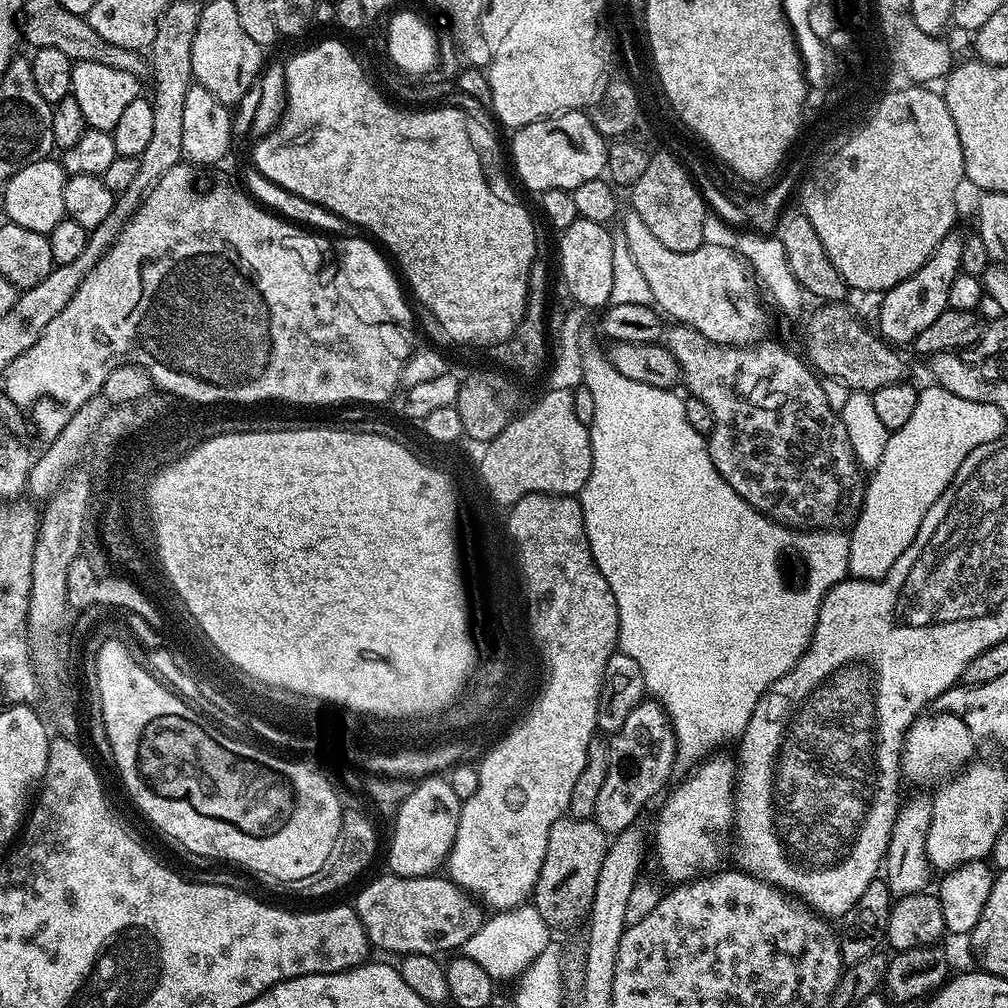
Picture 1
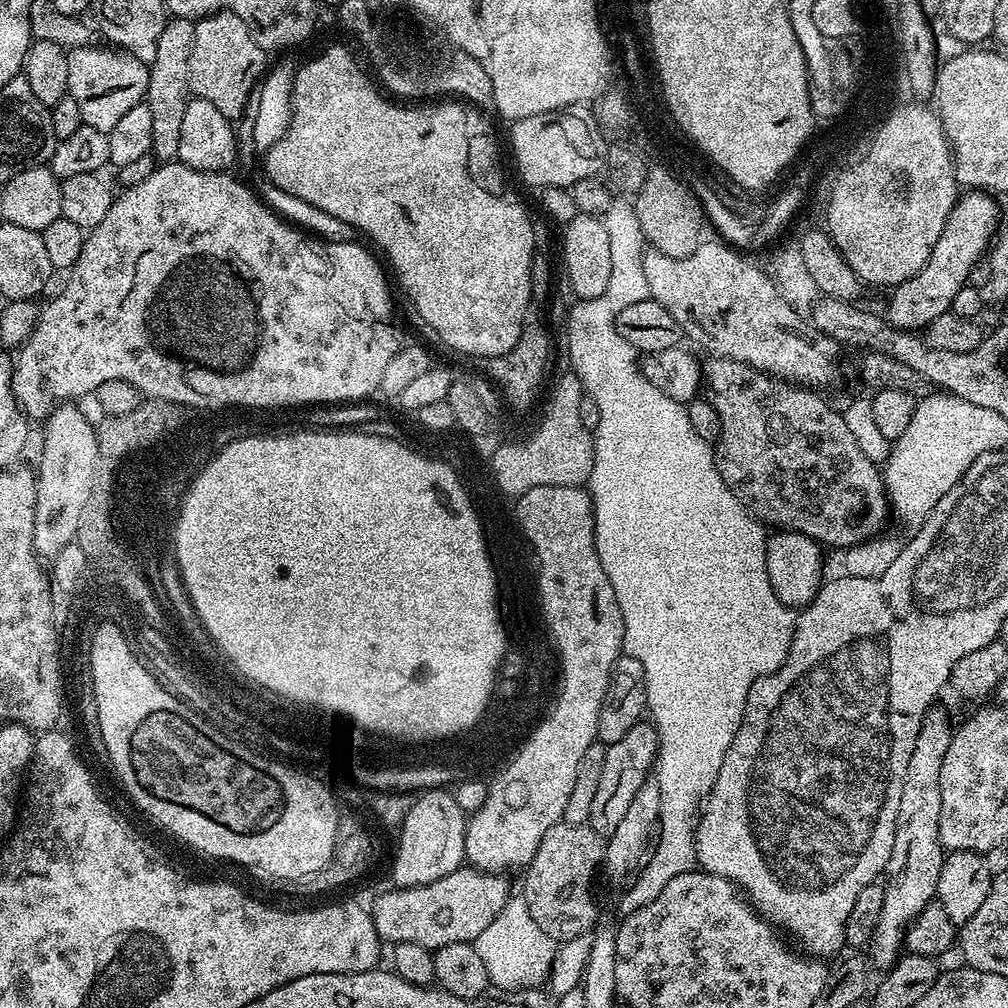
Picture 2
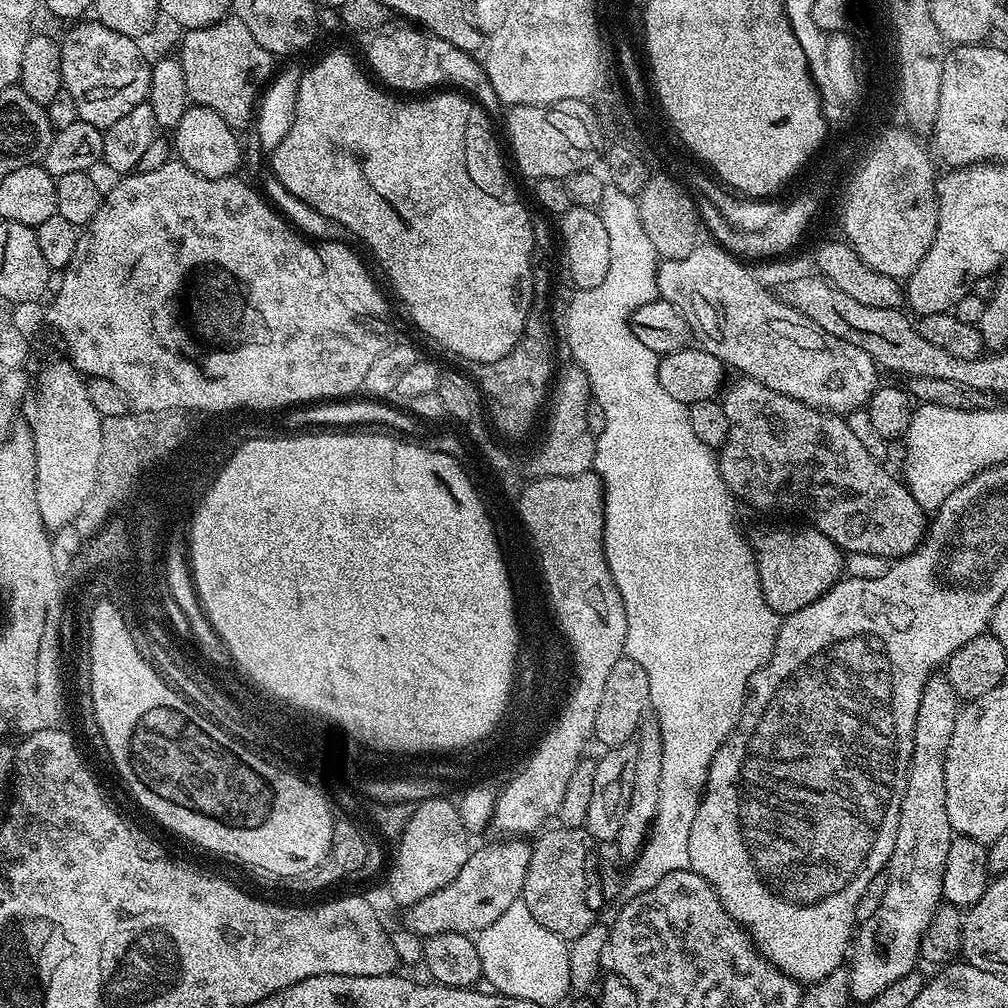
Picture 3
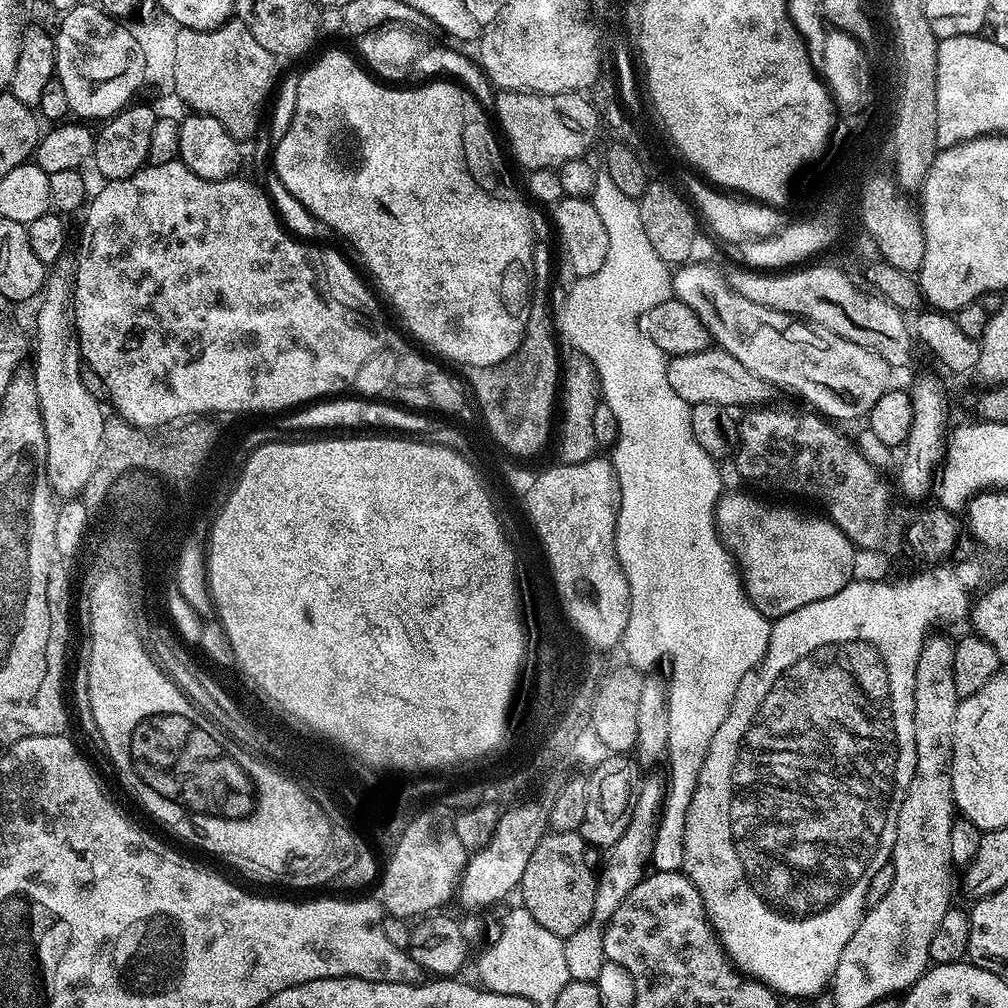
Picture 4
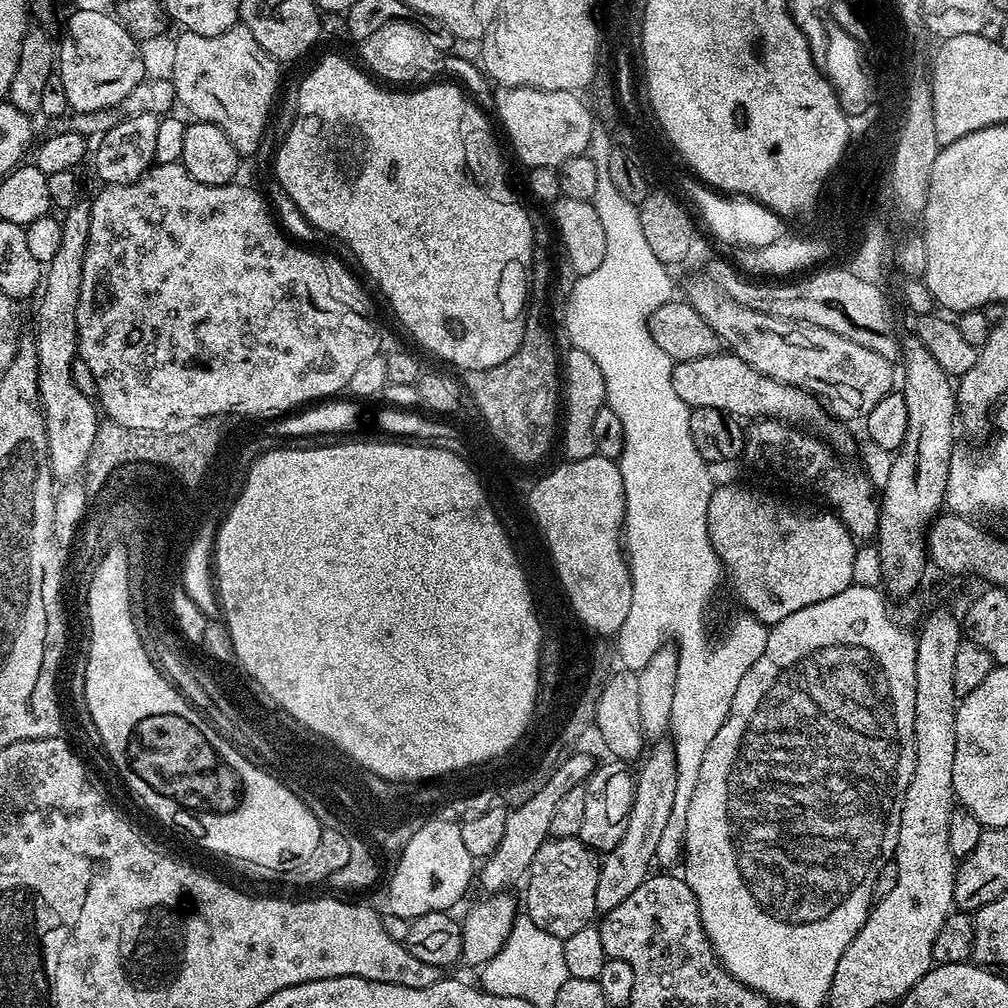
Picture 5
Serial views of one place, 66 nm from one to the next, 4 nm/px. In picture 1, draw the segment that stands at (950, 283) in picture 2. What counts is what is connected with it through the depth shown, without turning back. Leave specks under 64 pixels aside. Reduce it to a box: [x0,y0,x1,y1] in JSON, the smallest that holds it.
[878,234,963,346]

